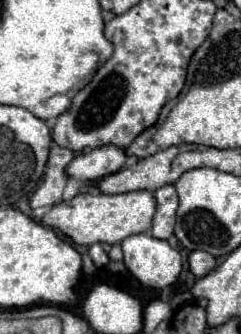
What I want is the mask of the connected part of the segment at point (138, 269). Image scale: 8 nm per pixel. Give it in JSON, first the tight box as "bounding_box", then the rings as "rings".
{"bounding_box":[121,232,181,288],"rings":[[[149,232],[127,236],[121,242],[123,262],[143,286],[167,288],[177,282],[181,274],[181,254],[171,248],[167,240],[153,238]]]}

